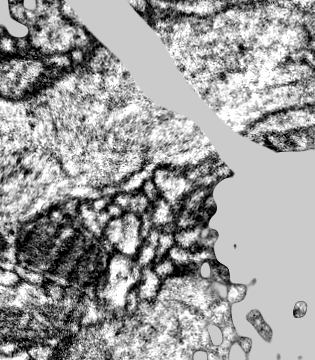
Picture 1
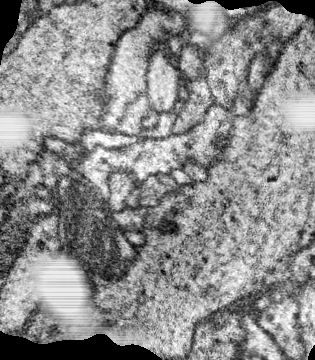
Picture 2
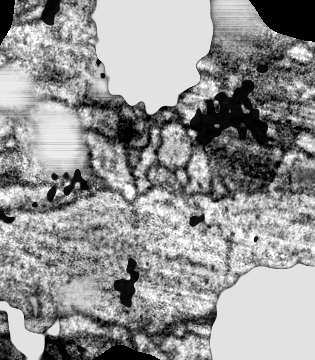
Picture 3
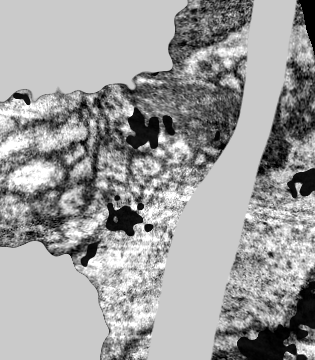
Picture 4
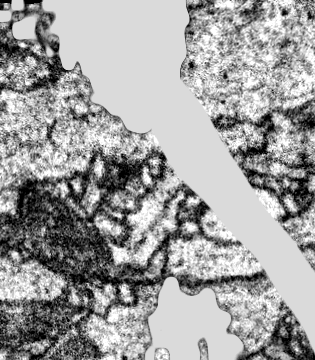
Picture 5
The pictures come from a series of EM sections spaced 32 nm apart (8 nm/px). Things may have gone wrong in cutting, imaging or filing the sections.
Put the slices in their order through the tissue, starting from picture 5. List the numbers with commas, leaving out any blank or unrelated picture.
5, 2, 4, 1, 3

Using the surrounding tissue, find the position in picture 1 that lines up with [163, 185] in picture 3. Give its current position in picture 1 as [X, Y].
[129, 196]

